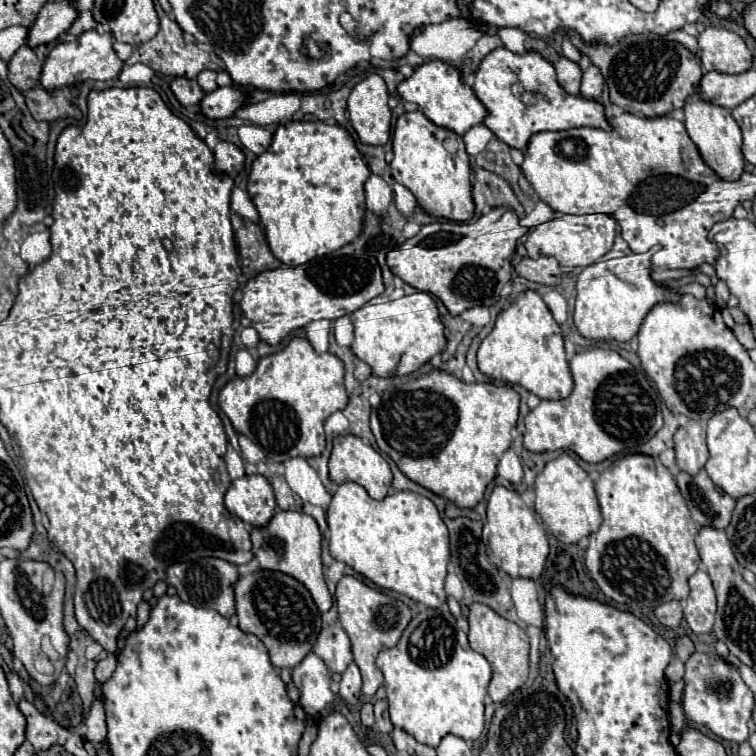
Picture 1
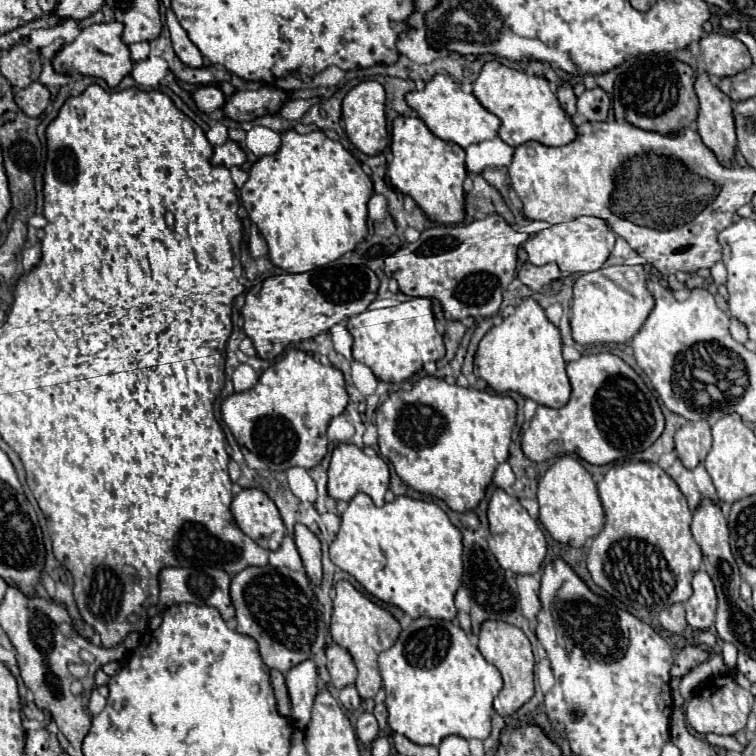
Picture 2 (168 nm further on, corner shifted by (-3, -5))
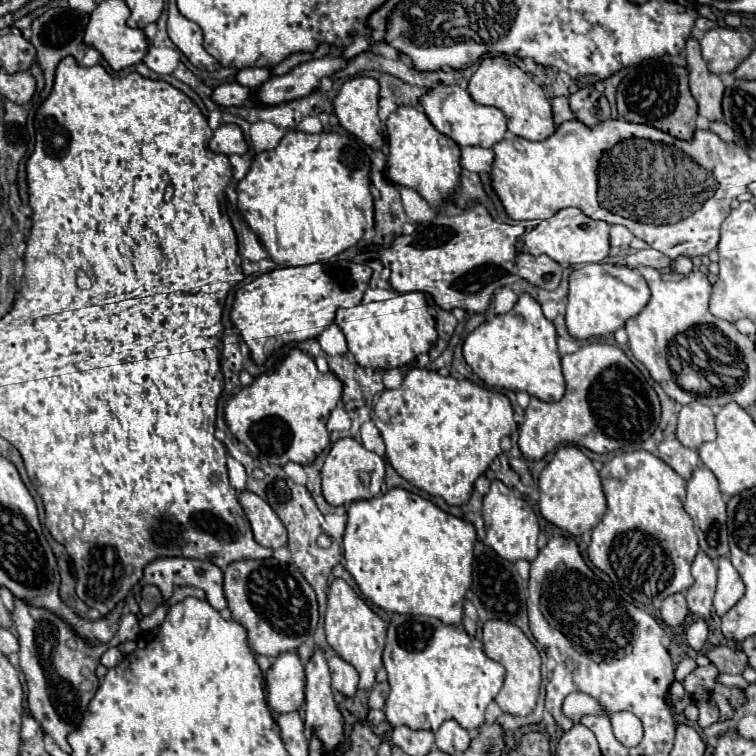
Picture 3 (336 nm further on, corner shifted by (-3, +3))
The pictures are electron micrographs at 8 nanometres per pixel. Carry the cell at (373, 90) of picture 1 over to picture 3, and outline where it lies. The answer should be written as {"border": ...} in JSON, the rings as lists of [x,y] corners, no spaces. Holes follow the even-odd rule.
{"border":[[[374,78],[348,80],[334,98],[334,112],[346,132],[378,150],[384,142],[384,126],[378,118],[380,84]]]}

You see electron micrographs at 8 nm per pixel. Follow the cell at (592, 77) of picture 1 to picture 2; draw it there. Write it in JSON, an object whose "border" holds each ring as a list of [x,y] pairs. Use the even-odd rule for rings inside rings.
{"border":[[[602,88],[586,90],[578,98],[578,118],[590,120],[590,122],[604,122],[608,118],[610,110],[610,98]]]}

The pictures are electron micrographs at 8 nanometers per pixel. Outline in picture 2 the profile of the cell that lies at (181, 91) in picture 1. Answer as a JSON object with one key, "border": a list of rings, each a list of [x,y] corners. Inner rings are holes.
{"border":[[[202,86],[194,92],[194,100],[202,112],[214,112],[226,104],[226,96],[218,86]]]}

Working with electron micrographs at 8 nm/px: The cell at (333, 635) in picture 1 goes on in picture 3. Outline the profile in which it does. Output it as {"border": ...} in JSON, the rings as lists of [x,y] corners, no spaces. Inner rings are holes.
{"border":[[[334,654],[328,658],[330,674],[332,674],[332,688],[342,692],[344,696],[354,696],[356,686],[358,686],[358,672],[352,664],[348,664],[344,658]]]}

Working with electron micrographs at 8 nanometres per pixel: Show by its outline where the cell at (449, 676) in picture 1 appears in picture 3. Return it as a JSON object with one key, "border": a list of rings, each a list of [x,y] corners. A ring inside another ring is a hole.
{"border":[[[396,614],[388,624],[384,668],[390,684],[384,706],[388,724],[432,732],[446,720],[456,720],[466,730],[480,728],[484,724],[484,708],[500,692],[506,676],[504,666],[490,660],[464,628],[418,614]]]}

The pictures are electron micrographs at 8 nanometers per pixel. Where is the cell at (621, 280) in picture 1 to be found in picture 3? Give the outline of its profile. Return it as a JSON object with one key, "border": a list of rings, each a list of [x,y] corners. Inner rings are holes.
{"border":[[[586,264],[570,274],[566,304],[566,328],[572,338],[588,340],[624,328],[626,320],[638,316],[650,300],[650,288],[638,270],[618,264]]]}

